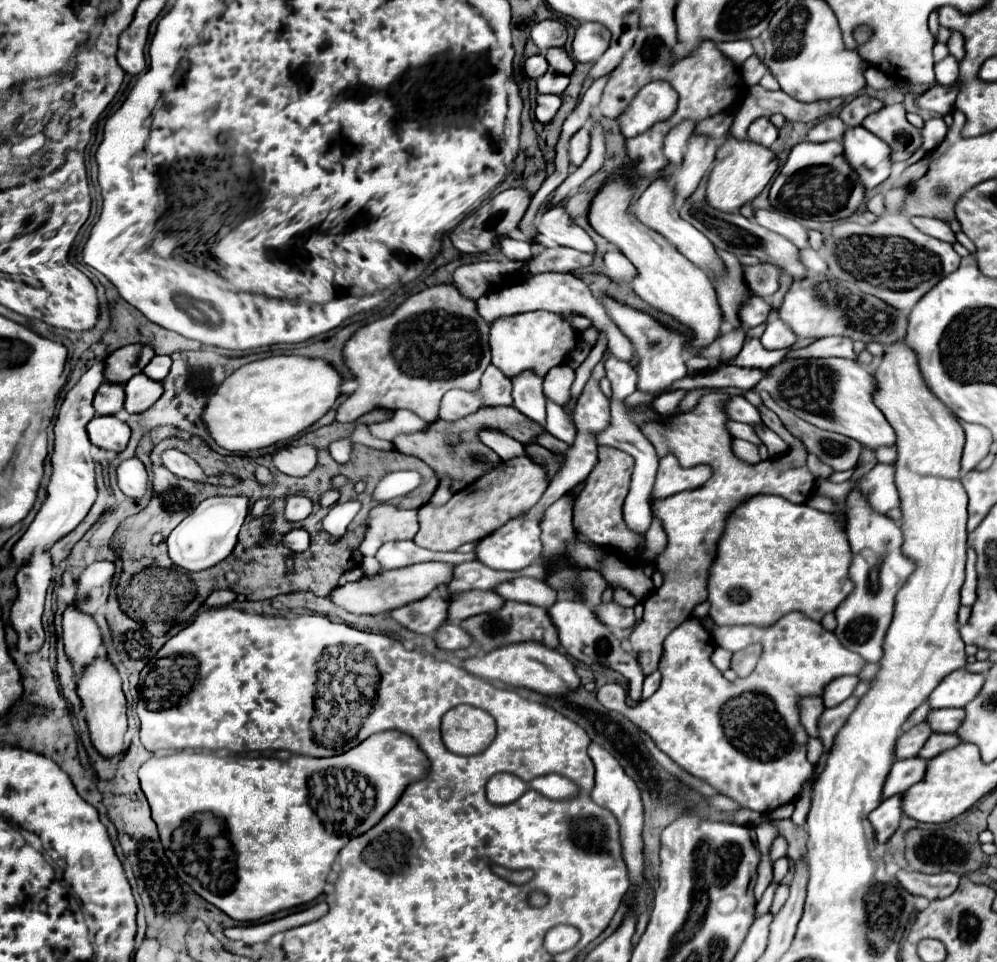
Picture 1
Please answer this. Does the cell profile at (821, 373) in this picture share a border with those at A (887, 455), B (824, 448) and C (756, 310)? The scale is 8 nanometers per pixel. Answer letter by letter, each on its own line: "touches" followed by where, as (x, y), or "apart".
A: touches (884, 445)
B: touches (820, 427)
C: apart

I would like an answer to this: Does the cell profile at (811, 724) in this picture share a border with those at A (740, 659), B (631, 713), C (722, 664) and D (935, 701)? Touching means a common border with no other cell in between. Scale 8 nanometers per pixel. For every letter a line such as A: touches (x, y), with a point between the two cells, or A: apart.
A: apart
B: touches (799, 712)
C: apart
D: apart

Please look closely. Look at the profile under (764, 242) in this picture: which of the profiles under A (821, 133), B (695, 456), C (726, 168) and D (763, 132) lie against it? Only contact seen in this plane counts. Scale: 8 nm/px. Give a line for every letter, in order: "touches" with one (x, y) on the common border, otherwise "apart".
A: apart
B: apart
C: touches (720, 209)
D: apart

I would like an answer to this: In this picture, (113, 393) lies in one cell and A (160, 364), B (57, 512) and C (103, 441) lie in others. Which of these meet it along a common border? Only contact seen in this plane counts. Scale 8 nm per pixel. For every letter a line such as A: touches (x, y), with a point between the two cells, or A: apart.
A: apart
B: touches (92, 397)
C: touches (106, 415)

